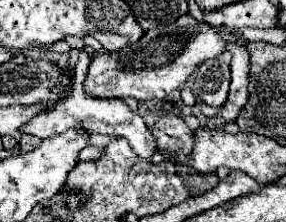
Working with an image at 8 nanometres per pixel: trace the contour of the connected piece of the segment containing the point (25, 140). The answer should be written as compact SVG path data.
M22 135L18 141L18 147L20 147L20 153L26 153L30 149L36 149L40 143L42 143L42 139L38 139L34 135Z

